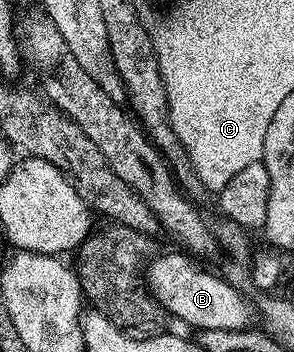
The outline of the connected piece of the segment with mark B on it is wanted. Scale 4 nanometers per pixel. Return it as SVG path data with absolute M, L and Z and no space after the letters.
M157 253L146 270L149 292L161 308L171 317L186 320L193 331L206 329L246 330L254 322L254 306L239 294L237 287L227 277L219 278L202 267L187 253Z

